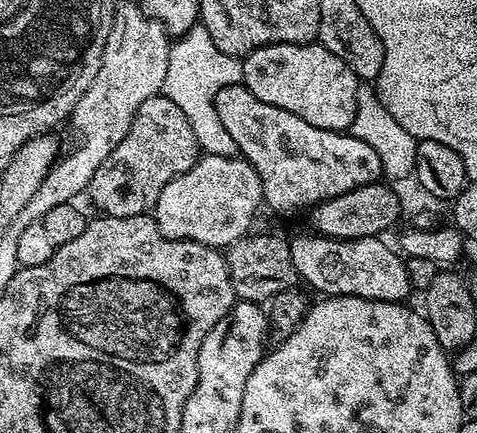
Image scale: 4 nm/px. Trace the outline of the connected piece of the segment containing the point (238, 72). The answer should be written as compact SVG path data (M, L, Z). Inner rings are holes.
M201 22L195 23L184 36L178 37L172 43L169 70L165 70L162 95L177 102L177 106L181 106L181 114L189 118L189 126L193 126L200 153L208 156L240 155L237 142L229 138L229 130L225 130L225 126L221 126L221 118L217 118L215 99L225 86L242 82L242 63L236 57L217 50L213 38L209 38Z

